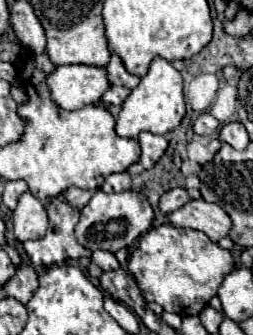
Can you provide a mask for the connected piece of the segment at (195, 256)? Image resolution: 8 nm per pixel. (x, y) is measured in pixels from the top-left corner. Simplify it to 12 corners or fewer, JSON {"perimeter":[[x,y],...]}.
{"perimeter":[[151,227],[129,255],[143,297],[199,315],[235,261],[205,233]]}

